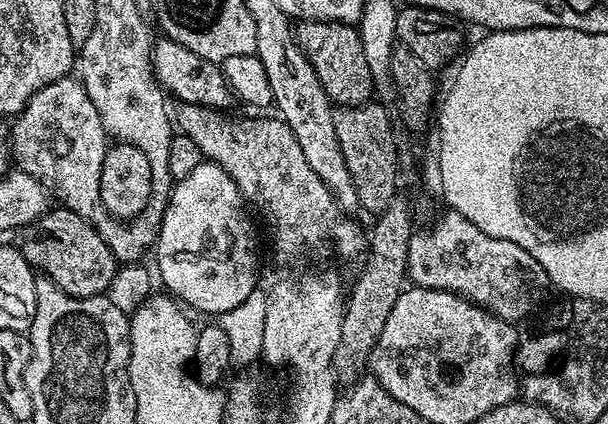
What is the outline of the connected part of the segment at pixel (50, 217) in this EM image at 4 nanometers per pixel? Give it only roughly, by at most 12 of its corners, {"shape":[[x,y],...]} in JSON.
{"shape":[[64,208],[21,246],[74,298],[110,291],[117,263],[94,224]]}

